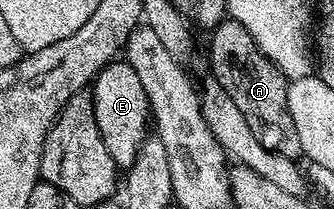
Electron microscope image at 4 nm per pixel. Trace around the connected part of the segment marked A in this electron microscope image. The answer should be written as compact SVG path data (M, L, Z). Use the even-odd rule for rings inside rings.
M225 20L211 31L212 43L208 46L208 58L212 61L212 74L215 85L238 104L238 112L250 124L258 144L262 144L273 155L281 158L301 157L298 132L286 104L289 79L268 58L268 55L257 46L255 40L242 28L242 24Z

